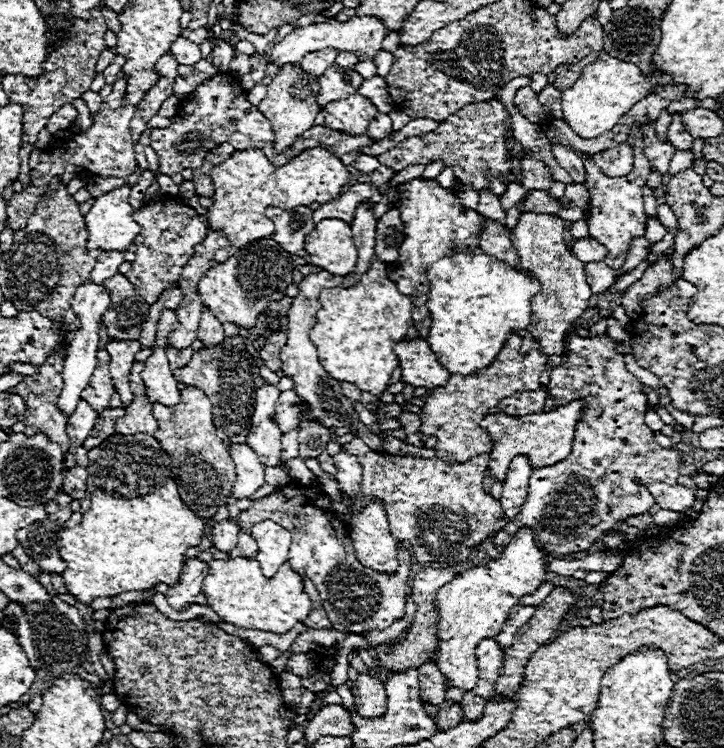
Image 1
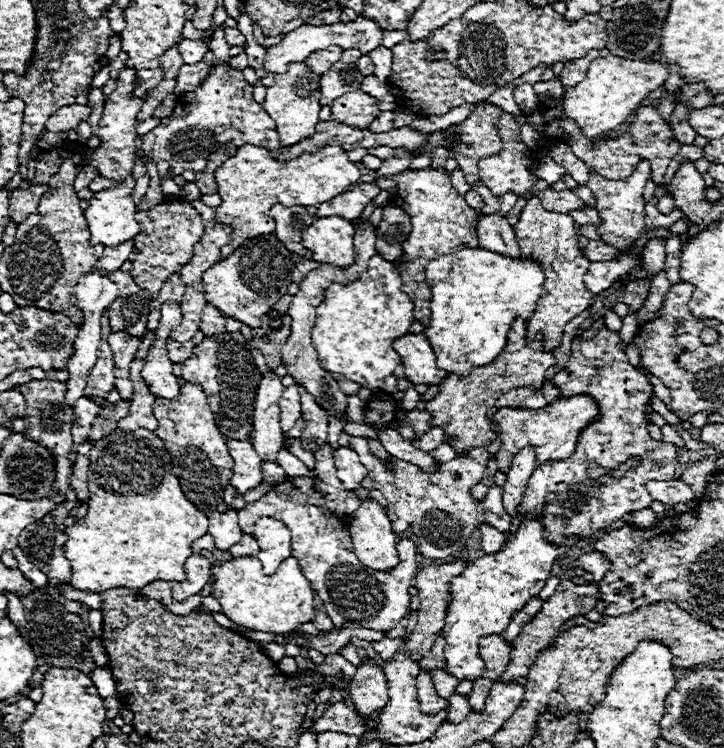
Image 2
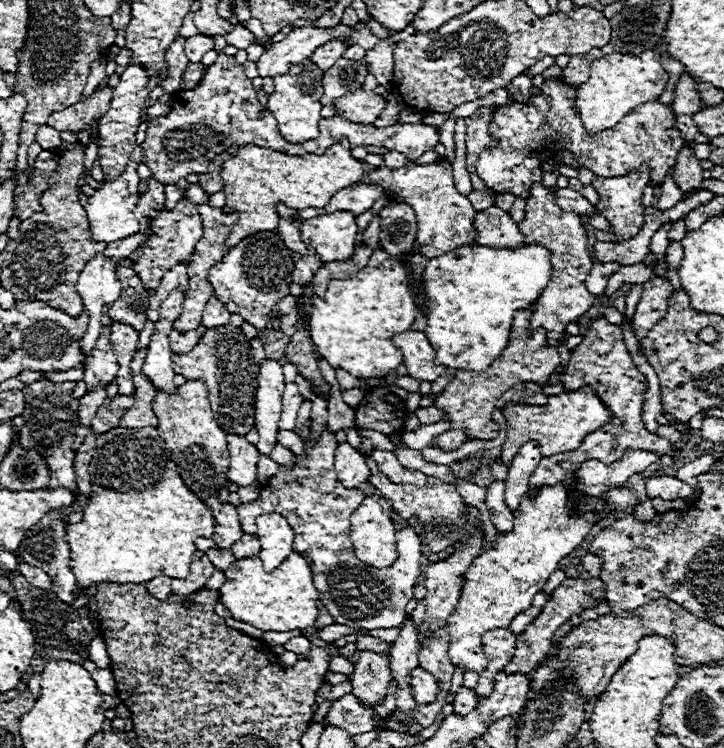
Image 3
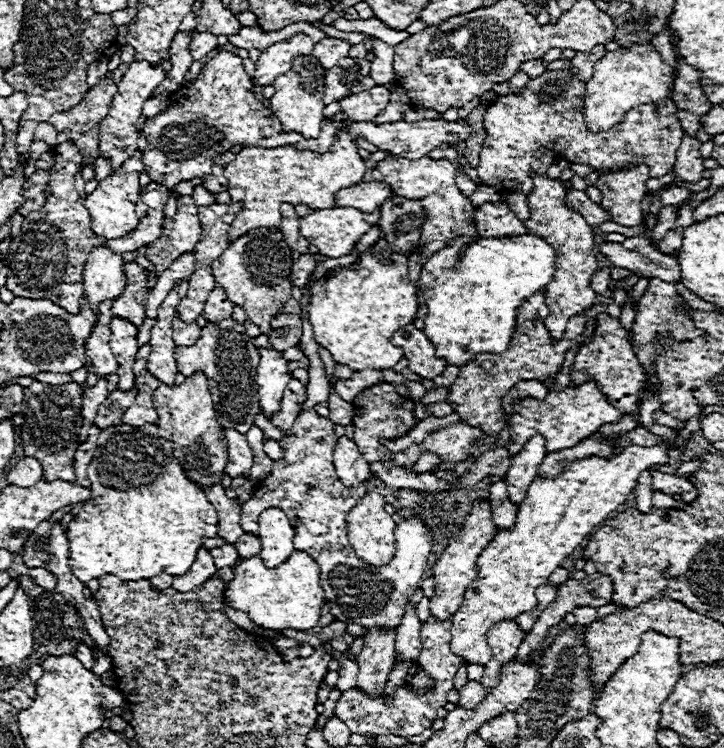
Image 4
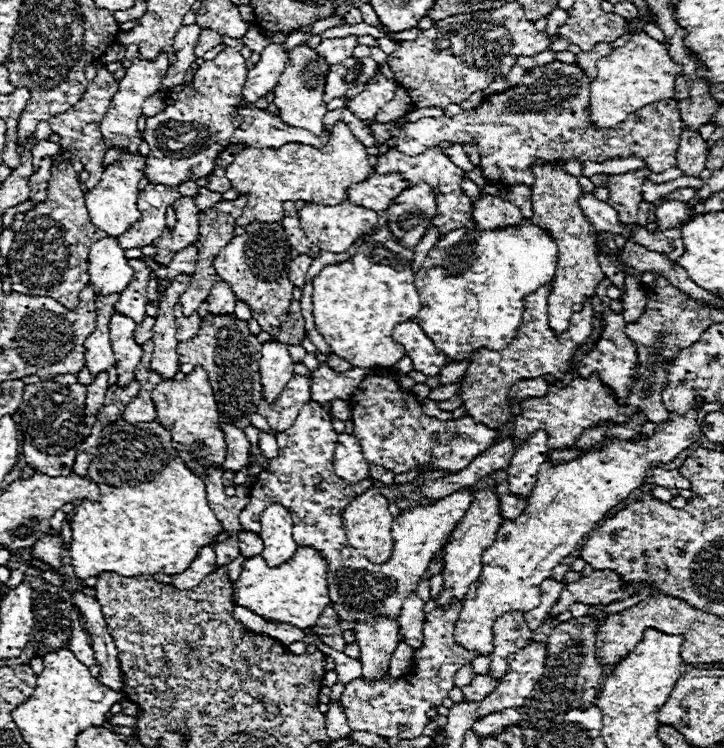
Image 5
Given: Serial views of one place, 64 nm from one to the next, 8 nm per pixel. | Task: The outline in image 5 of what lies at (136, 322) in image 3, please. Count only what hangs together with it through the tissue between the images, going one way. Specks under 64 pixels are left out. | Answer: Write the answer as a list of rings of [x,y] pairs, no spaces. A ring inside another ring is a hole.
[[[128,260],[130,268],[134,270],[134,276],[130,284],[122,290],[120,300],[114,304],[116,312],[122,312],[124,316],[130,316],[134,322],[142,322],[146,316],[146,302],[148,302],[148,280],[150,280],[150,268],[142,260]]]

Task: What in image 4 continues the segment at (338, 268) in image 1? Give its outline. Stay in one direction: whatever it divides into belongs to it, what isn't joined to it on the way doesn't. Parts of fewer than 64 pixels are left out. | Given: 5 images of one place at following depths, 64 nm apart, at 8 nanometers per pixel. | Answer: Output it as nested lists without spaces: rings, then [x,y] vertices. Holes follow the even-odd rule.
[[[326,208],[326,210],[314,210],[310,216],[300,218],[300,232],[306,240],[310,240],[312,246],[320,250],[322,256],[326,258],[342,258],[354,252],[356,242],[360,240],[362,234],[368,232],[368,228],[378,222],[380,210],[375,210],[371,214],[358,212],[356,208]]]

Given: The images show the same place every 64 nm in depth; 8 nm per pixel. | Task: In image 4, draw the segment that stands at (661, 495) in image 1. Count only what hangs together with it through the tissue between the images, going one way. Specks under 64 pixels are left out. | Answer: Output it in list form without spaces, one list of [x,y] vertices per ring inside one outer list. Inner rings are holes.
[[[652,470],[652,492],[662,492],[662,494],[684,494],[684,492],[690,492],[694,486],[676,476],[676,474],[664,474],[664,472],[658,472],[658,470]]]

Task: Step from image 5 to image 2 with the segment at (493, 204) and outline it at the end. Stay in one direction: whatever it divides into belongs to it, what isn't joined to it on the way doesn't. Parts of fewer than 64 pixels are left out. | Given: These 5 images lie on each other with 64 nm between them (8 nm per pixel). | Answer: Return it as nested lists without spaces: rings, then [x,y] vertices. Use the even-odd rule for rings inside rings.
[[[488,214],[478,220],[478,244],[490,252],[498,252],[500,256],[518,258],[520,248],[516,244],[514,228],[508,224],[506,216]]]

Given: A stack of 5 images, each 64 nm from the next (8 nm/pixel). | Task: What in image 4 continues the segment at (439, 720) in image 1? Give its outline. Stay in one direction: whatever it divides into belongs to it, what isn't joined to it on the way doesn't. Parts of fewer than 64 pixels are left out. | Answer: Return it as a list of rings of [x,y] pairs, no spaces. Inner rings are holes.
[[[468,682],[460,690],[460,702],[456,706],[462,706],[464,710],[474,710],[484,700],[486,694],[488,694],[488,690],[480,682]]]

